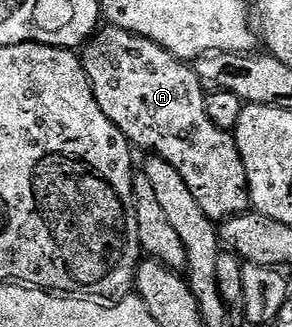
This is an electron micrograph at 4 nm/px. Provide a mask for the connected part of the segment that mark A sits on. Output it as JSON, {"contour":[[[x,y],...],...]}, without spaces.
{"contour":[[[103,26],[87,41],[81,52],[83,69],[93,86],[93,98],[105,113],[105,118],[125,134],[136,149],[144,148],[151,156],[160,156],[181,178],[197,198],[197,206],[205,210],[209,219],[222,222],[231,216],[241,215],[251,208],[251,195],[247,185],[245,166],[237,150],[234,135],[228,129],[218,128],[205,114],[207,92],[201,86],[194,67],[186,60],[179,60],[169,50],[157,46],[149,38],[141,38],[124,28]]]}

